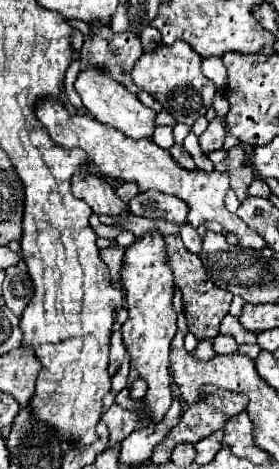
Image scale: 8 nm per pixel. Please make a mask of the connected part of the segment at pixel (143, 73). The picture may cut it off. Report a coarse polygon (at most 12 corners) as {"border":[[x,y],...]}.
{"border":[[174,42],[132,68],[140,90],[192,126],[212,108],[216,86],[202,56]]}

